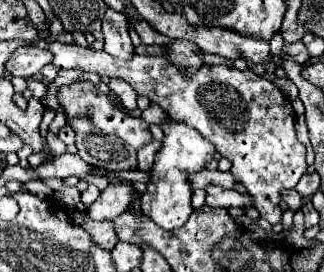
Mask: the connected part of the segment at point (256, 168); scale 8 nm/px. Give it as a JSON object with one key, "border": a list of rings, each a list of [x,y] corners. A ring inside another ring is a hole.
{"border":[[[35,40],[31,46],[51,50],[57,70],[77,68],[81,72],[125,80],[139,96],[147,96],[151,102],[159,104],[171,118],[195,128],[223,158],[231,160],[231,174],[247,188],[261,218],[271,224],[281,222],[281,192],[285,188],[295,188],[299,178],[307,172],[307,160],[305,146],[295,136],[295,110],[273,82],[257,76],[253,70],[241,72],[225,64],[203,64],[199,72],[183,76],[183,68],[175,68],[175,64],[157,56],[137,54],[133,60],[121,62],[107,52],[63,42]]]}

